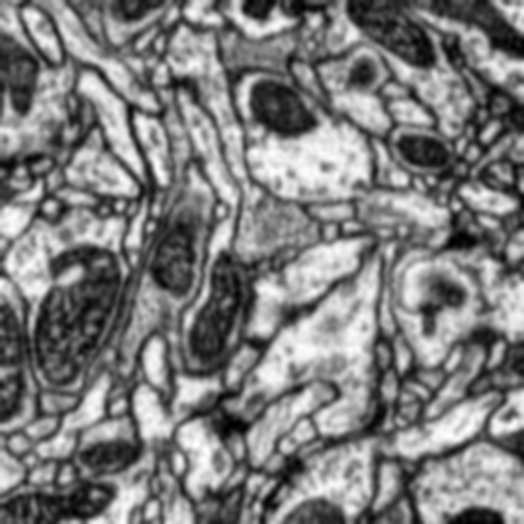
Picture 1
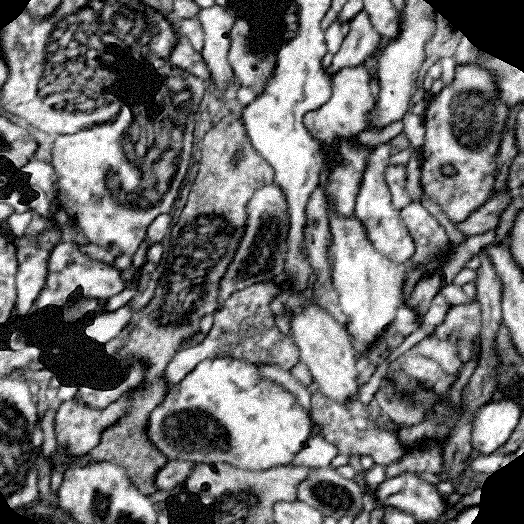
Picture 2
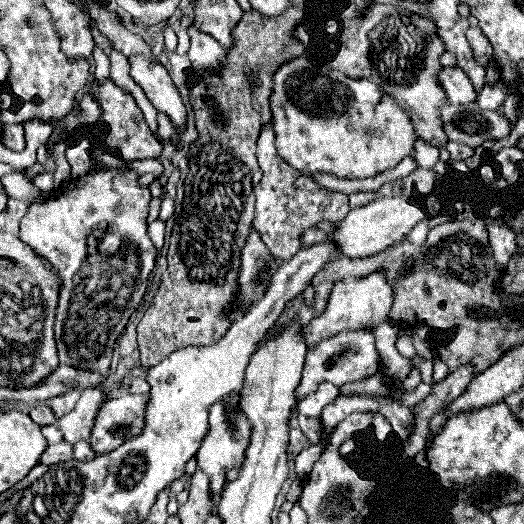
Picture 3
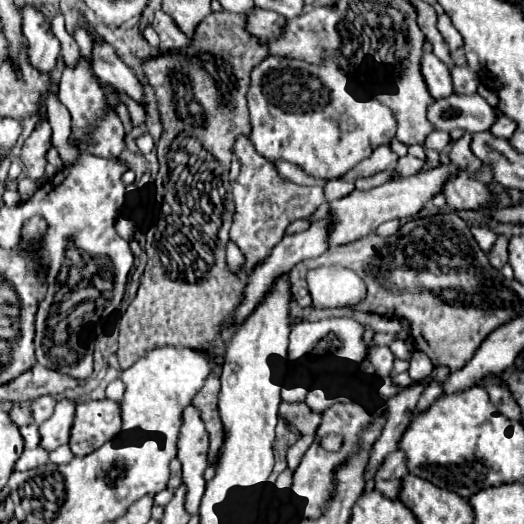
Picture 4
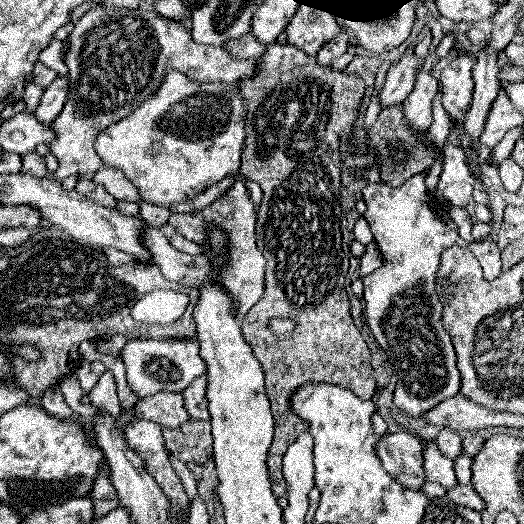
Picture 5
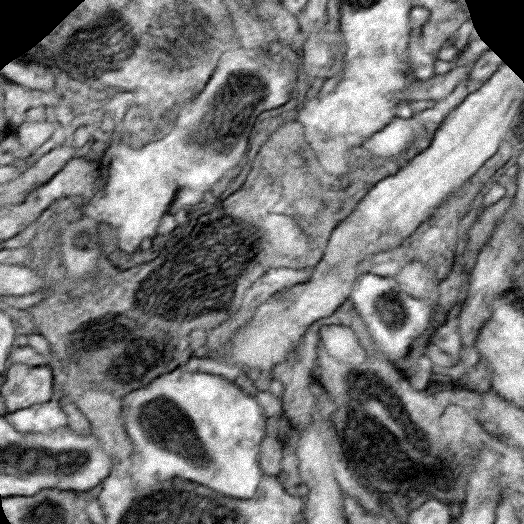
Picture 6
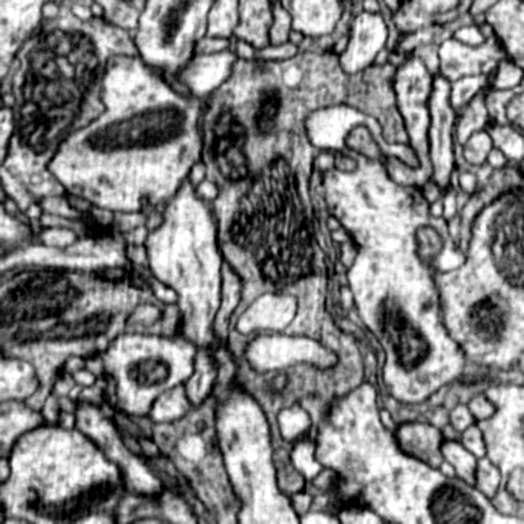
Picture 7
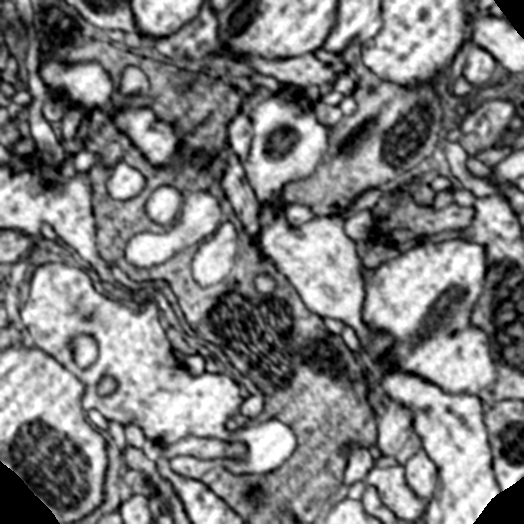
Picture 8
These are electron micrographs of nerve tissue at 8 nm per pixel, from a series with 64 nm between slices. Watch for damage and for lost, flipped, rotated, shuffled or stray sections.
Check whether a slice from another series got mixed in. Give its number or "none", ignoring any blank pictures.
none

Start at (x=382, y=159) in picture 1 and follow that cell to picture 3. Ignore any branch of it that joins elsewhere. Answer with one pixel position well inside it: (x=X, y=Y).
(x=424, y=156)

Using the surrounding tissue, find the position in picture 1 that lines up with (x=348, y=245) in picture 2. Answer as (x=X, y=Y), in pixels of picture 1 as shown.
(x=290, y=358)

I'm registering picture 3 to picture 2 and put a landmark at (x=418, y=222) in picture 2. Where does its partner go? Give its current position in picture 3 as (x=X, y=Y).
(x=360, y=389)

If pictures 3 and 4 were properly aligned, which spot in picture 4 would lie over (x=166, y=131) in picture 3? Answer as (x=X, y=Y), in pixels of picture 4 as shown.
(x=139, y=129)

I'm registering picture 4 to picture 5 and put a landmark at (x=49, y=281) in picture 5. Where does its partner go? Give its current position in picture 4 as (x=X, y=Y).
(x=442, y=260)

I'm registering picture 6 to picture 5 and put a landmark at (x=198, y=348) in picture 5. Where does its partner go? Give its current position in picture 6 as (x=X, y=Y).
(x=355, y=292)

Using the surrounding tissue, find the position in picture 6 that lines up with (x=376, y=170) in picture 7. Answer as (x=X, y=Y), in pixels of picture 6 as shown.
(x=103, y=208)

